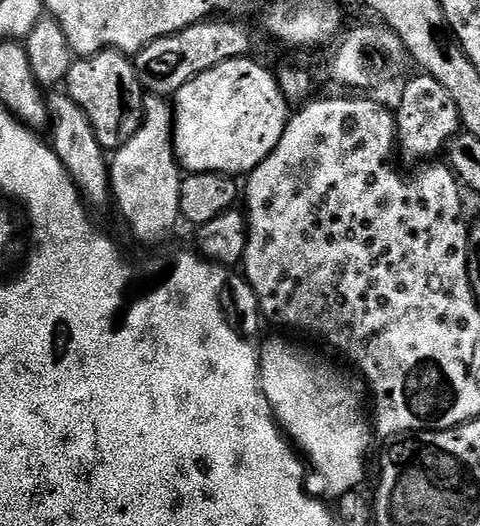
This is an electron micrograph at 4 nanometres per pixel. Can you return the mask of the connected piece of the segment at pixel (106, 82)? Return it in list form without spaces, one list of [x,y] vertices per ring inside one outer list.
[[[110,49],[74,58],[64,86],[69,96],[88,113],[102,147],[122,147],[141,126],[147,95],[137,76],[133,59],[126,52]]]

